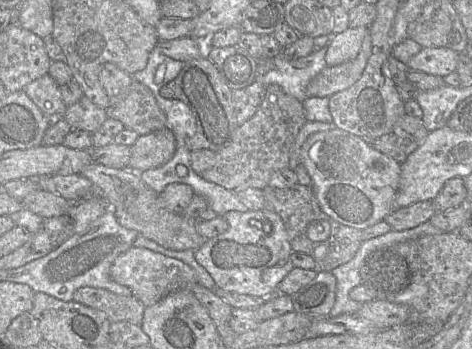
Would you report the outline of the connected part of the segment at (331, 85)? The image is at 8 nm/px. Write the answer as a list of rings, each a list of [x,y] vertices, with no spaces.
[[[367,33],[362,47],[353,60],[336,66],[327,66],[319,72],[306,88],[307,97],[330,97],[355,84],[362,76],[372,54],[372,38]]]

